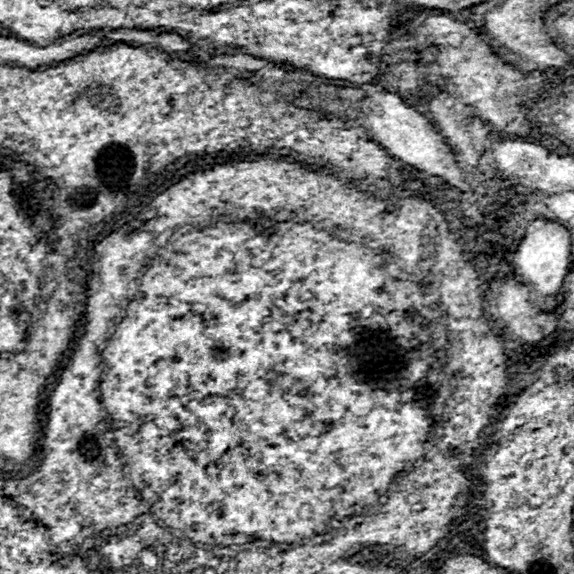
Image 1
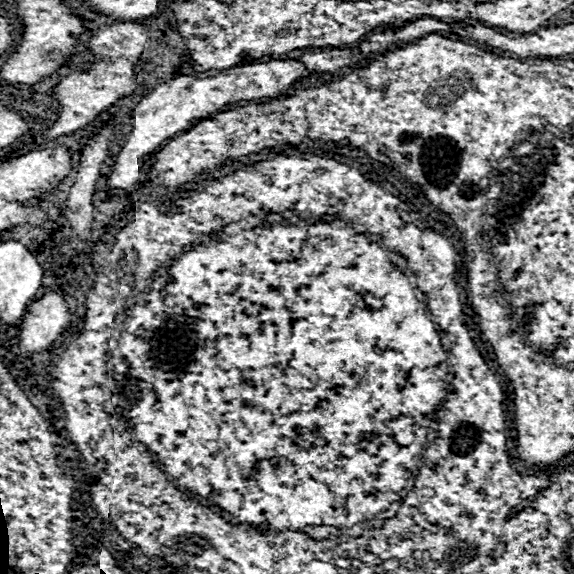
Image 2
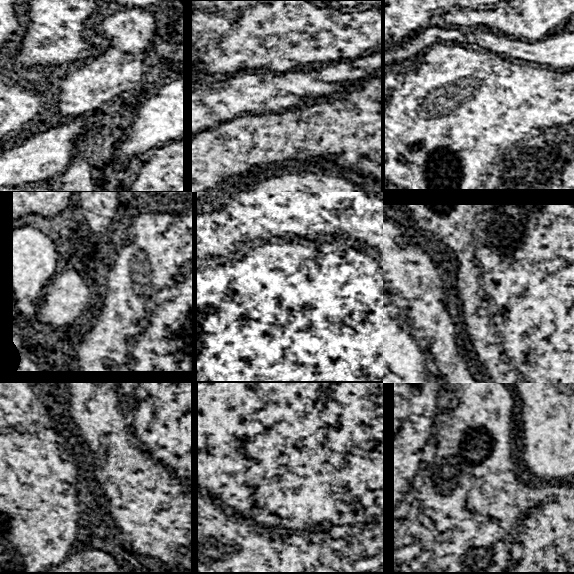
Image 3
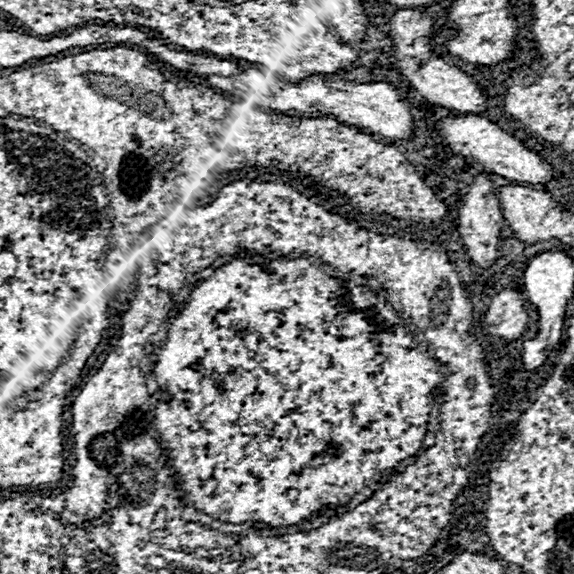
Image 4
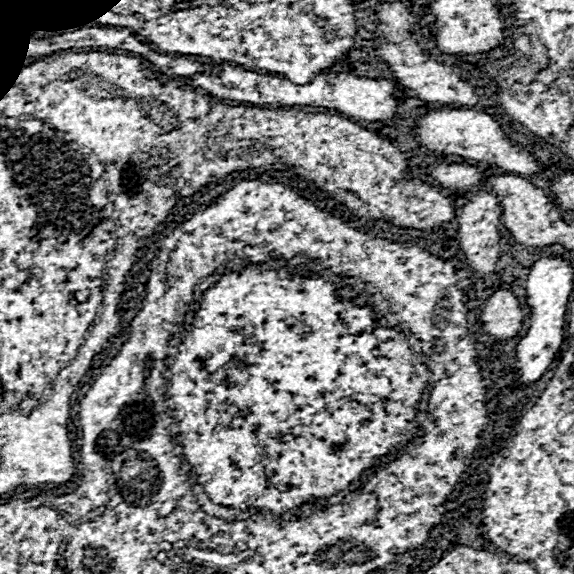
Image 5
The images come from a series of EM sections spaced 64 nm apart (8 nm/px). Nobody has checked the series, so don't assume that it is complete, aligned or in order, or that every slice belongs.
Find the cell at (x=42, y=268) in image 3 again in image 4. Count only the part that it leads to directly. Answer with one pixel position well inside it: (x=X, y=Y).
(x=549, y=280)

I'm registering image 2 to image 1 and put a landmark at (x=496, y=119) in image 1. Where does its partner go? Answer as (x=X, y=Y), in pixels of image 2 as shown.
(x=58, y=131)

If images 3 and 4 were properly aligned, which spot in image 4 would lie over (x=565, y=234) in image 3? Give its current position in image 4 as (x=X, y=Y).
(x=10, y=218)

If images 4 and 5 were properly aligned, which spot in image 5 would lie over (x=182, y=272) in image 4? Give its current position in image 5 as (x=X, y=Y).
(x=185, y=269)

